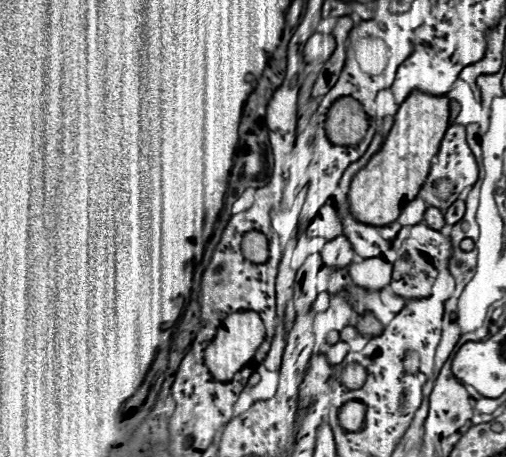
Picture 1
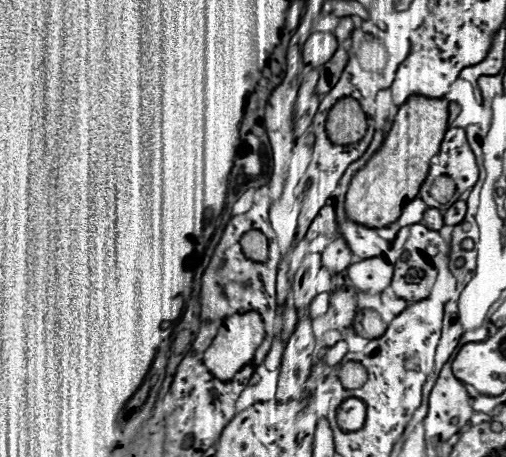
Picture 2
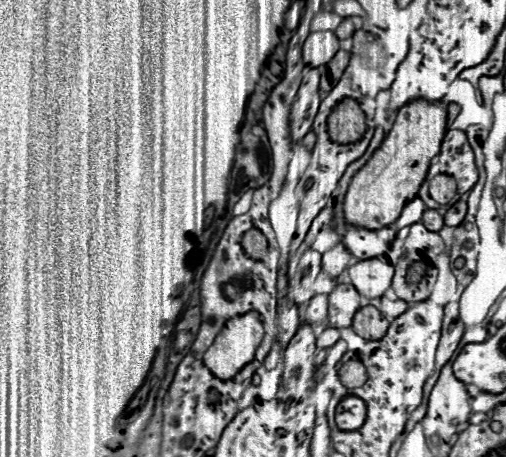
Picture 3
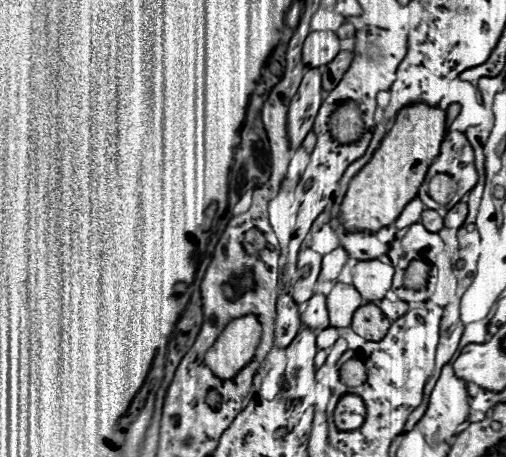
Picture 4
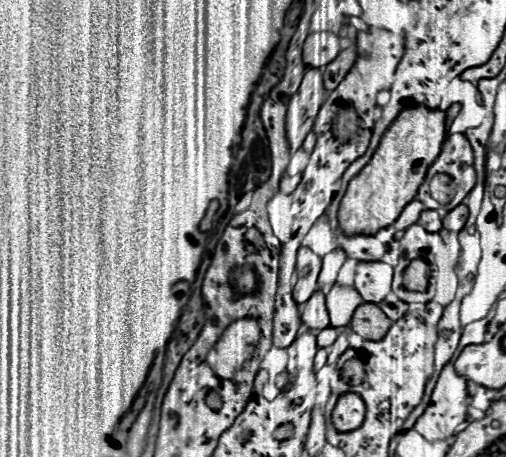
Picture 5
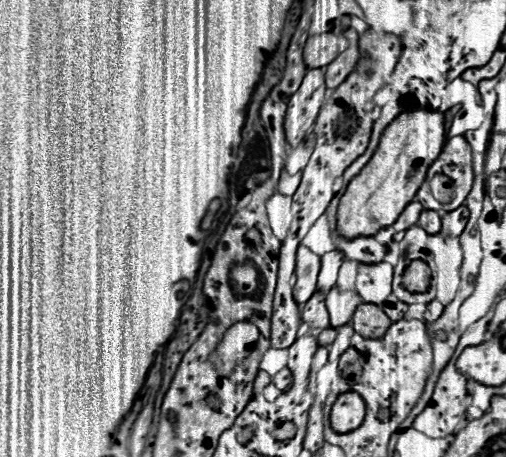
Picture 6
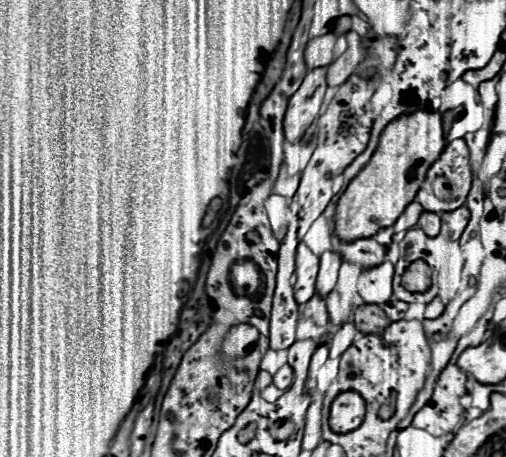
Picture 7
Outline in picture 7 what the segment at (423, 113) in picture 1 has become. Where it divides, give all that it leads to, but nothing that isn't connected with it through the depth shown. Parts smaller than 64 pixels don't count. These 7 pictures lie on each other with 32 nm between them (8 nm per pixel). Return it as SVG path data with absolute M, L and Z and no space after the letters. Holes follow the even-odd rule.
M412 112L400 116L384 128L380 142L370 162L358 172L358 176L348 184L346 192L340 196L334 214L334 232L342 242L354 242L360 238L374 236L380 228L392 226L398 216L414 202L428 168L440 158L444 150L444 130L442 116L438 112Z

